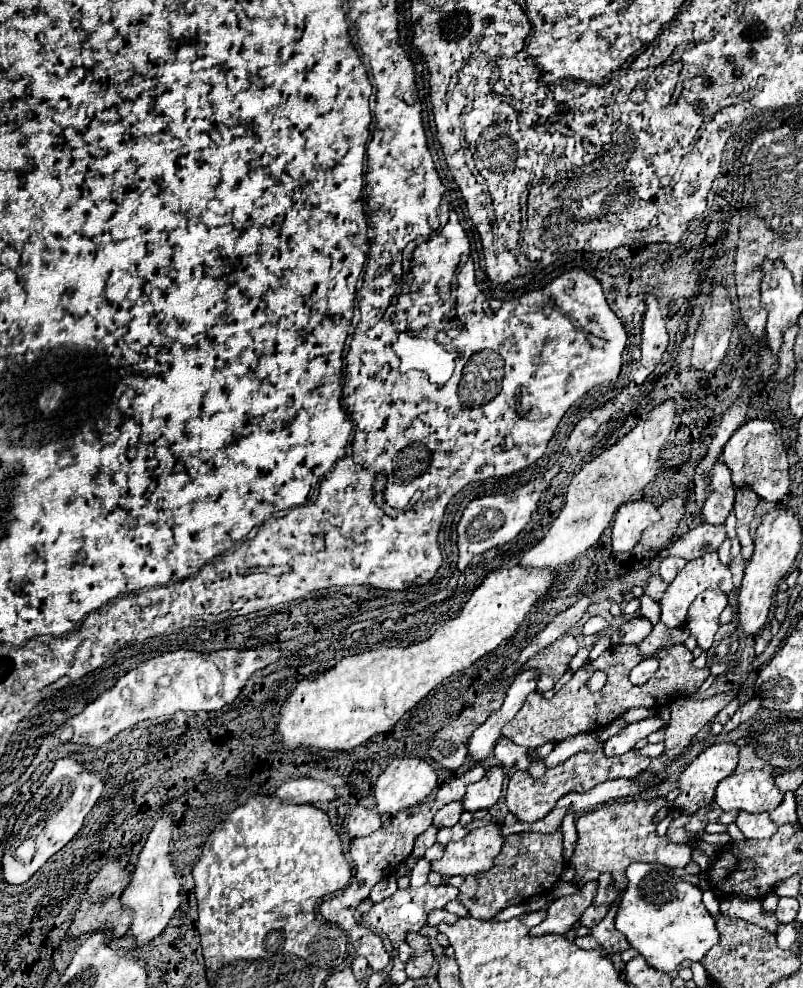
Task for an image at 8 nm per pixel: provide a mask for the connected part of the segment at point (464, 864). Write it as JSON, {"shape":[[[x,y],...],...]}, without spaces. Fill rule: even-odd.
{"shape":[[[492,820],[486,826],[468,832],[462,840],[450,842],[444,856],[432,862],[432,870],[450,876],[488,872],[502,848],[502,842],[504,836],[500,832],[500,824]]]}

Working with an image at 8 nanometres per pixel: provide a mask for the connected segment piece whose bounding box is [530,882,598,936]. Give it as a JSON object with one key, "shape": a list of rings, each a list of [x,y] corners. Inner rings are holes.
{"shape":[[[588,882],[580,888],[580,892],[572,896],[562,896],[556,902],[550,904],[548,916],[542,924],[534,926],[530,930],[532,936],[542,936],[542,934],[566,934],[574,924],[580,922],[584,910],[592,906],[594,892],[598,890],[598,882]]]}

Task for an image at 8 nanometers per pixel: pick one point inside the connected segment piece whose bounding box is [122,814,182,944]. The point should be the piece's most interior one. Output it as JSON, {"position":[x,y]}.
{"position":[154,894]}

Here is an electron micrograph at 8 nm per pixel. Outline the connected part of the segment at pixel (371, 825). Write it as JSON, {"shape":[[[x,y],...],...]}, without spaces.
{"shape":[[[354,806],[350,820],[348,820],[348,834],[350,834],[350,838],[368,836],[368,834],[376,832],[380,826],[382,826],[382,816],[374,808]]]}

